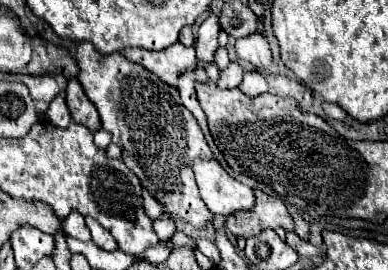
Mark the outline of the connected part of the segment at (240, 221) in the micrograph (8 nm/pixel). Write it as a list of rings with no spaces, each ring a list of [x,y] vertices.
[[[257,191],[257,203],[249,211],[237,211],[229,215],[225,227],[237,237],[253,237],[259,235],[263,229],[277,229],[283,227],[285,231],[293,231],[293,217],[287,205],[281,199],[269,197],[263,191]]]

